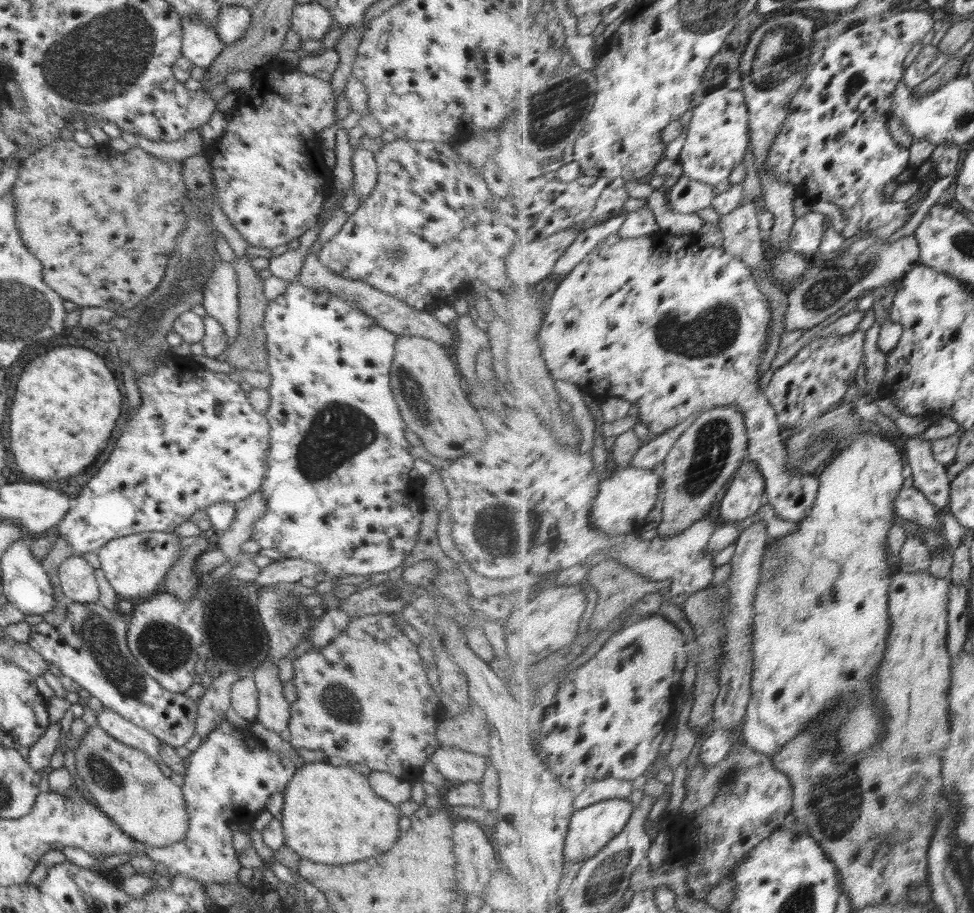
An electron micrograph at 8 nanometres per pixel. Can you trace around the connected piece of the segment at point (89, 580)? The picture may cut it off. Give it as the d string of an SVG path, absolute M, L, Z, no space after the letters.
M73 554L65 558L60 563L57 575L64 596L73 603L98 602L100 592L94 569L81 555Z

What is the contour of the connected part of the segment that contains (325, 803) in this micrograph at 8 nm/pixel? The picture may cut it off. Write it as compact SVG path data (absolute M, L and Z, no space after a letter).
M322 761L304 763L296 769L285 788L283 806L281 823L284 846L301 858L320 864L336 866L376 857L394 846L400 831L398 821L401 810L372 790L364 770L354 770L348 765L334 766Z

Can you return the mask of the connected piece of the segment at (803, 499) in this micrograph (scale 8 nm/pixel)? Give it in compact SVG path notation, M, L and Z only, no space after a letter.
M660 230L654 235L641 237L622 237L620 232L612 233L607 239L598 242L594 249L575 269L564 277L554 288L551 307L548 316L542 325L539 341L543 348L543 357L547 360L551 373L556 380L567 380L582 386L584 394L589 394L598 402L604 404L612 397L621 397L630 400L636 410L643 416L643 423L647 424L649 430L657 436L674 430L680 423L687 421L693 414L703 410L714 410L717 407L733 405L740 407L747 415L747 427L750 430L751 446L748 449L748 459L754 460L760 465L760 469L767 477L766 499L775 508L780 519L798 522L811 515L816 504L821 487L821 477L815 474L801 474L795 472L789 464L787 456L786 433L779 423L779 414L771 404L768 395L761 389L763 381L762 358L764 358L765 346L770 340L770 321L773 320L771 299L769 299L760 288L759 280L755 272L740 256L732 255L721 248L703 247L697 248L695 244L688 244L689 236L674 235L670 232Z

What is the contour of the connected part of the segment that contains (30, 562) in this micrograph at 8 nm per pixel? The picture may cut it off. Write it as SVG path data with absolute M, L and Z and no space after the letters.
M25 538L13 540L1 558L2 592L8 603L24 615L48 615L56 607L54 590L41 561L32 556Z

